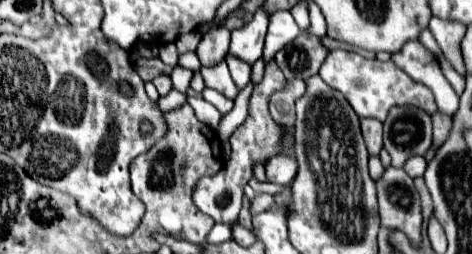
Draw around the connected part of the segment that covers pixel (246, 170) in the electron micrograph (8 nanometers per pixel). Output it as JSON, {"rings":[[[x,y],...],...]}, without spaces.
{"rings":[[[272,59],[270,63],[266,63],[264,79],[254,87],[252,95],[250,95],[250,109],[248,109],[246,121],[230,135],[230,145],[232,145],[230,159],[224,163],[224,167],[216,175],[200,177],[200,181],[194,187],[194,193],[192,193],[194,205],[200,211],[204,211],[206,215],[210,215],[216,223],[232,223],[232,221],[236,221],[236,217],[240,213],[240,207],[242,207],[244,187],[254,177],[254,171],[252,171],[254,165],[256,163],[266,165],[268,159],[276,157],[282,149],[294,145],[294,131],[280,127],[268,113],[268,97],[274,91],[280,91],[284,85],[286,85],[286,77],[282,75],[282,71],[276,65],[276,61]]]}

